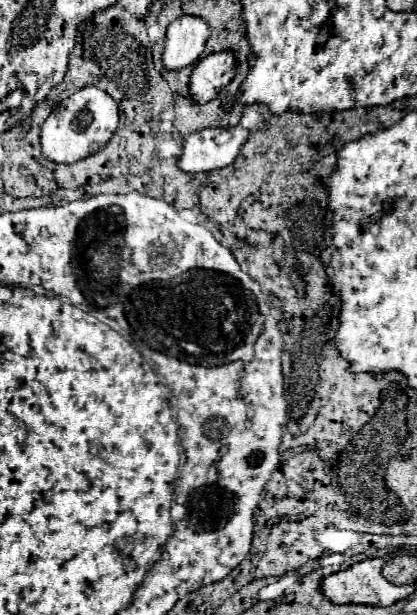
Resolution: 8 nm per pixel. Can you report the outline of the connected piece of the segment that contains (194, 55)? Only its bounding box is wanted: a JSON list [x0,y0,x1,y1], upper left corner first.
[164,16,210,70]

